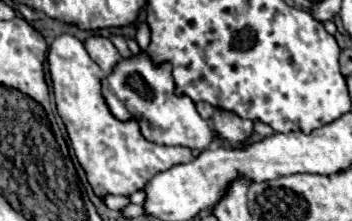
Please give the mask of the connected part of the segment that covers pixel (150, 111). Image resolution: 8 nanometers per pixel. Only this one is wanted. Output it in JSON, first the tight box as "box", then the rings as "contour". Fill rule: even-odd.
{"box":[103,54,221,150],"contour":[[[147,54],[121,60],[115,66],[113,74],[103,80],[103,96],[109,110],[119,120],[139,120],[143,136],[151,142],[167,146],[185,146],[191,150],[205,150],[213,142],[221,142],[217,140],[217,136],[213,136],[213,128],[209,126],[209,122],[199,116],[195,104],[187,96],[175,96],[171,66],[167,62],[155,66]],[[135,74],[141,78],[141,88],[135,88],[131,84],[131,78]]]}

